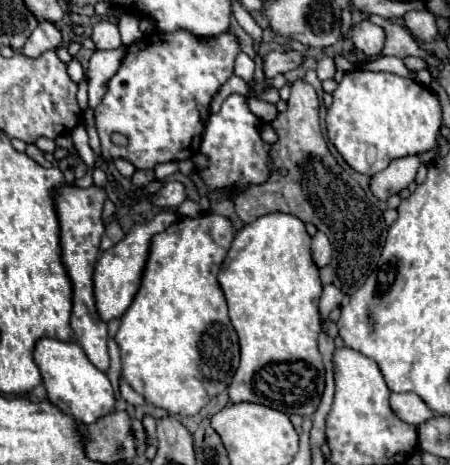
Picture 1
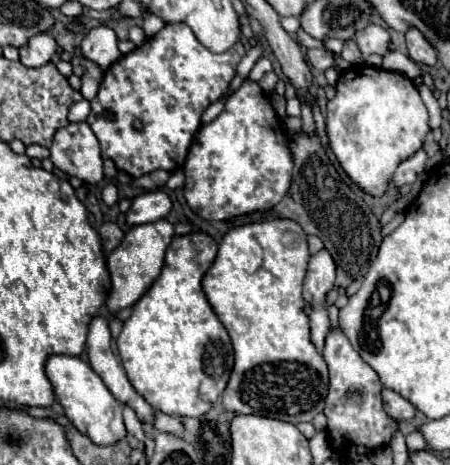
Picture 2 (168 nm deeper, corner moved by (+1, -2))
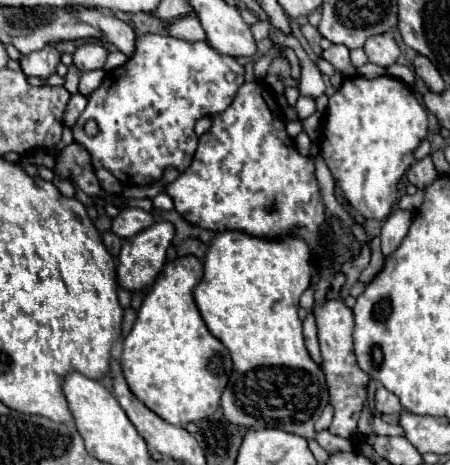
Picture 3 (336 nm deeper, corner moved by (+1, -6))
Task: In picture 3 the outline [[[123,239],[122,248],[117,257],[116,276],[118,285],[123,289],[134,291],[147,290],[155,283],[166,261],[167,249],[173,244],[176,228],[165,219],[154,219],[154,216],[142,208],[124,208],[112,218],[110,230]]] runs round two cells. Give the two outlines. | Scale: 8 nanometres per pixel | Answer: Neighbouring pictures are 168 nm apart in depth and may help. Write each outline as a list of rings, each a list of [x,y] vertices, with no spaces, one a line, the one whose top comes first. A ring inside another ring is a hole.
[[[124,208],[115,218],[112,218],[109,231],[124,240],[135,236],[144,228],[149,228],[154,221],[154,216],[142,208]]]
[[[165,219],[155,220],[149,228],[144,228],[135,236],[122,241],[122,248],[117,257],[116,276],[118,285],[123,289],[134,291],[147,290],[155,283],[166,261],[167,249],[173,244],[176,228]]]

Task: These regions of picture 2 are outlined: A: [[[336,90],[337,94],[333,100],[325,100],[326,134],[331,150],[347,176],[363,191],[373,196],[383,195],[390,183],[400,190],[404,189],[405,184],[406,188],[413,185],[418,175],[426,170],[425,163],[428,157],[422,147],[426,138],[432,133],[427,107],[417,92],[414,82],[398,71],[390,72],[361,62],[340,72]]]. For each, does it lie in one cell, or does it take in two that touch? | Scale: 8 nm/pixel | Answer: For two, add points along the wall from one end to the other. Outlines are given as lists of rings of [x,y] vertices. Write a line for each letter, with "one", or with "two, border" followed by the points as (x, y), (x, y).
A: two, border (421, 149), (417, 149), (394, 170), (389, 180), (390, 182)

